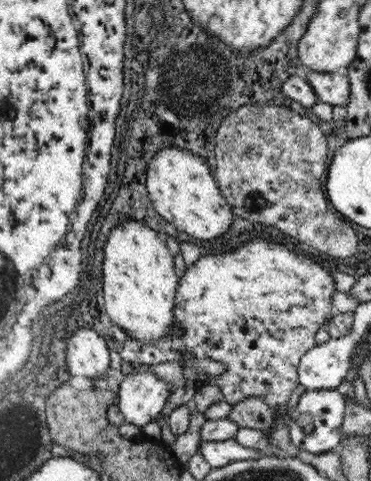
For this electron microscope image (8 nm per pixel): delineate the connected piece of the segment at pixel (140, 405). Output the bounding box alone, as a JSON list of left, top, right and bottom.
[116,371,176,429]

